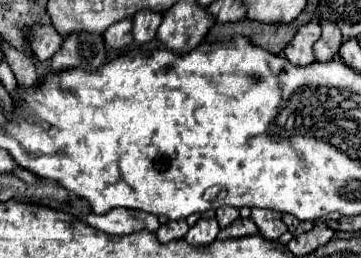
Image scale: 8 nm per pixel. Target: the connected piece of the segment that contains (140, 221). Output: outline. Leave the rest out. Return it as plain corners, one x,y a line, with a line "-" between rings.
112,209
112,213
106,213
106,215
90,213
88,217
84,217
84,221
94,229
112,233
112,235
156,231
160,227
158,217
150,217
150,213
130,213
130,209

